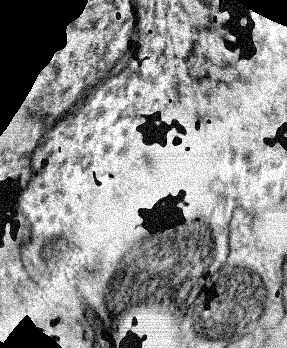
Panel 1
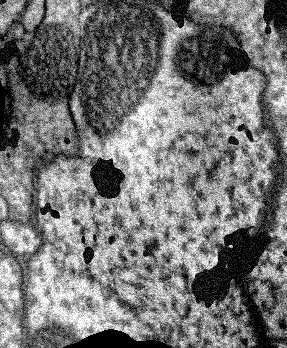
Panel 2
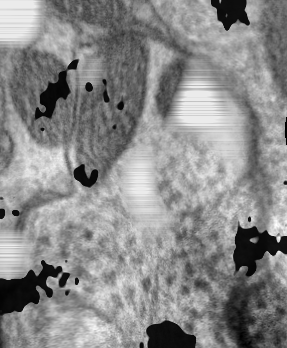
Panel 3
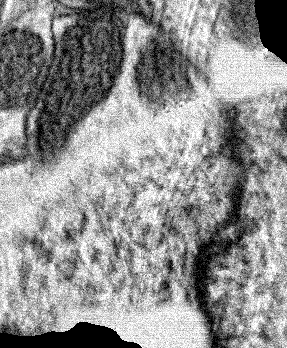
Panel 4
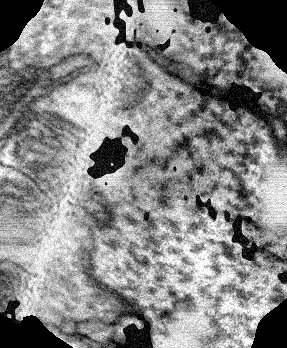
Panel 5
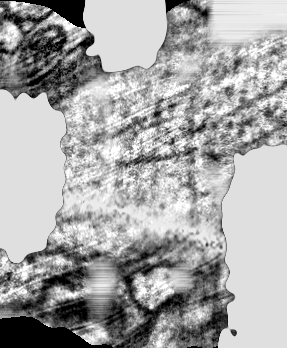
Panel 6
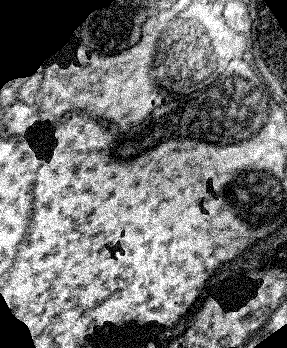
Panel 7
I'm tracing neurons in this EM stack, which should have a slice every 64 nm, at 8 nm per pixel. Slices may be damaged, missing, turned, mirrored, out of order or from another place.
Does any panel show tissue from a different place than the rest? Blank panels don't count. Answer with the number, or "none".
6

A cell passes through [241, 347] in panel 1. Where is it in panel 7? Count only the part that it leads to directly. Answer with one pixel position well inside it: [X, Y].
[235, 14]

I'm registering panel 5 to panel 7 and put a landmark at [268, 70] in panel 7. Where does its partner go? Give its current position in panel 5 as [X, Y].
[2, 125]

